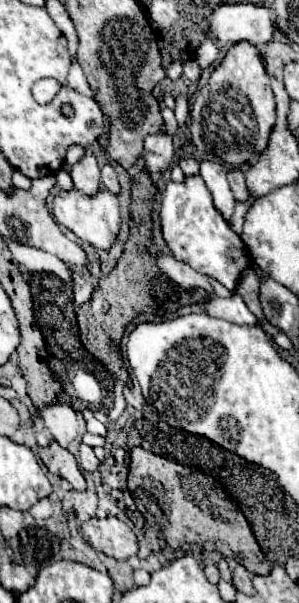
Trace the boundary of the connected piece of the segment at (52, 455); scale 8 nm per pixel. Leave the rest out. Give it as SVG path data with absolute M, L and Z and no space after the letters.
M51 442L49 448L39 450L39 456L43 460L43 464L47 466L47 470L59 478L65 478L77 492L85 490L85 478L79 470L77 460L73 458L73 454L65 448L61 448L57 442Z

